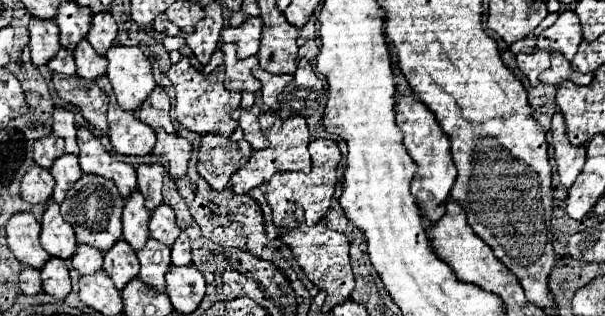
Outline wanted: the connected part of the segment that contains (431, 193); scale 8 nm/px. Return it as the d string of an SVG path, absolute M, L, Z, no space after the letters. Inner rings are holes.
M415 95L399 97L395 111L397 111L397 125L403 131L403 145L419 167L417 175L411 181L411 193L423 207L423 215L429 221L437 221L445 213L445 199L449 197L449 191L457 177L457 169L453 165L449 151L449 139L441 129L441 125L437 123L435 115Z

